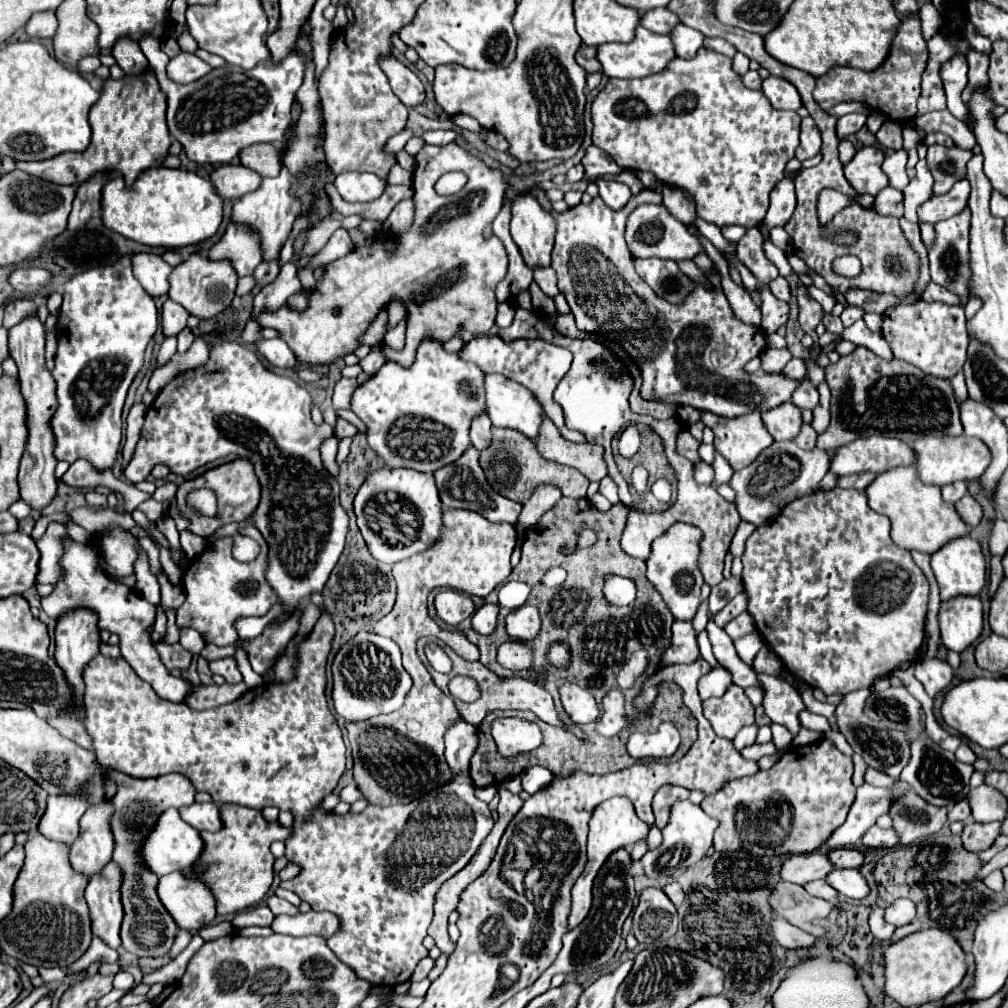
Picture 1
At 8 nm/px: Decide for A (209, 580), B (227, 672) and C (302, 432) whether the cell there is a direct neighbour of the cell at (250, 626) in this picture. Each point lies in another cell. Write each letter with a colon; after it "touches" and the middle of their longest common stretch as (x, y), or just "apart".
A: touches (250, 616)
B: apart
C: touches (267, 624)

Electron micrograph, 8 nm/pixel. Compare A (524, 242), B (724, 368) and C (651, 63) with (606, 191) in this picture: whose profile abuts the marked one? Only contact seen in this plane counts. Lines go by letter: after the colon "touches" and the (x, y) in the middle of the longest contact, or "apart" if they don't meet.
A: apart
B: touches (610, 206)
C: apart

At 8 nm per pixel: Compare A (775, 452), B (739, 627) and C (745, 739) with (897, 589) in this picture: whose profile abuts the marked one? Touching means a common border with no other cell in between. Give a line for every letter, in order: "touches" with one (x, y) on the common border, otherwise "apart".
A: touches (786, 506)
B: touches (753, 619)
C: apart

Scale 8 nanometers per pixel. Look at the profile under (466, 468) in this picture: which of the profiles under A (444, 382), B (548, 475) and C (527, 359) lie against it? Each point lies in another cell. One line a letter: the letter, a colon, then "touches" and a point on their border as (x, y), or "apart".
A: touches (454, 462)
B: touches (492, 486)
C: apart

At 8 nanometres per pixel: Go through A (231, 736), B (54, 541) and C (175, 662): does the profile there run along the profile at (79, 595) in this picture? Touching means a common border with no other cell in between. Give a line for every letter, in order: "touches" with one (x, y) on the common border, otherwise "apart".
A: touches (148, 682)
B: touches (60, 562)
C: touches (160, 658)

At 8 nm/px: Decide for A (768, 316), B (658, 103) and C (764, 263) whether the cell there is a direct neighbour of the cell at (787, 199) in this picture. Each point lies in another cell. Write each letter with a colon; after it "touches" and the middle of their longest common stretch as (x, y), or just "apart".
A: apart
B: touches (769, 195)
C: touches (762, 233)

